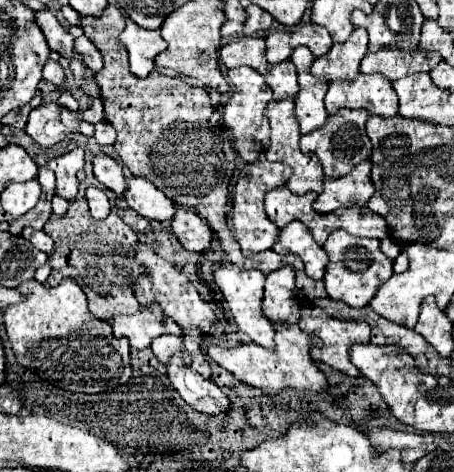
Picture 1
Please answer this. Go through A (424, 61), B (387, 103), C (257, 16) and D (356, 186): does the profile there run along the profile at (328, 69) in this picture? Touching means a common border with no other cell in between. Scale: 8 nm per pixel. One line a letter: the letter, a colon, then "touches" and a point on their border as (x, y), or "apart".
A: touches (361, 62)
B: touches (344, 81)
C: apart
D: apart

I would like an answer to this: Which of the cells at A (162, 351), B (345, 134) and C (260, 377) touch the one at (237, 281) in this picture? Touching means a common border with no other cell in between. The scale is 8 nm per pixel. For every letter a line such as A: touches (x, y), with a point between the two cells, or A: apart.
A: apart
B: apart
C: touches (273, 341)

